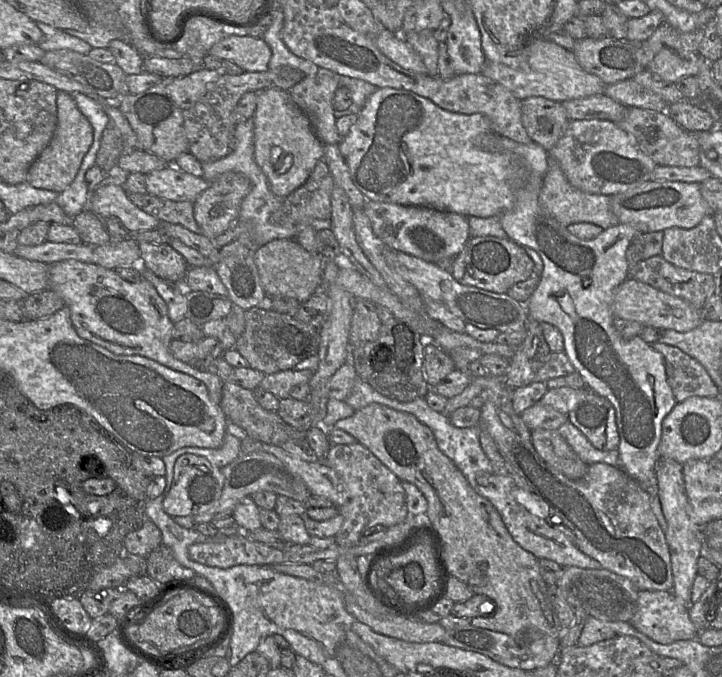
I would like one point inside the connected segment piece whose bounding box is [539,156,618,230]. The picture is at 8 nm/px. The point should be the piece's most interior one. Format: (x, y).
(568, 205)

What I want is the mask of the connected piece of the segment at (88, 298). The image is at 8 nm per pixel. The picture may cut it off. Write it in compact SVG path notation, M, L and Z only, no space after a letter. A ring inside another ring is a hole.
M67 260L49 264L49 289L56 292L68 306L72 324L80 337L94 342L114 354L144 356L200 380L206 385L210 398L220 404L223 381L208 371L200 371L176 359L170 352L169 345L173 340L174 324L169 319L166 303L150 282L143 278L138 282L128 282L122 279L114 269L107 269L94 263Z

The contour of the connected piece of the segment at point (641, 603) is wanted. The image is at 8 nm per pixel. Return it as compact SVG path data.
M641 590L630 623L638 631L660 644L695 639L700 633L690 619L689 606L677 599L672 591Z

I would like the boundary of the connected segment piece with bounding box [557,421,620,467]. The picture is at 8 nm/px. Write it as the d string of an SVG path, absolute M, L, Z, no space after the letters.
M570 421L565 422L558 429L570 447L586 464L606 463L613 467L620 467L618 450L599 450L588 438Z

